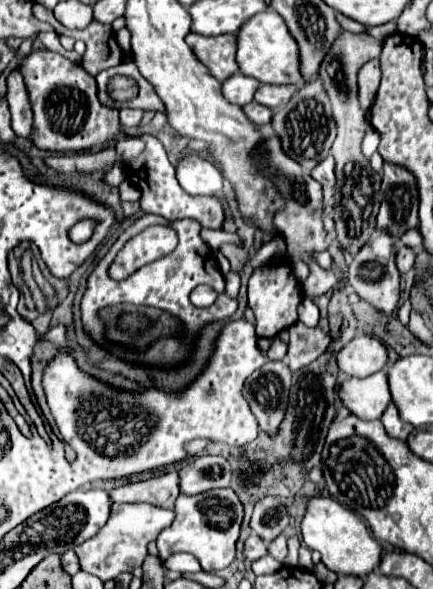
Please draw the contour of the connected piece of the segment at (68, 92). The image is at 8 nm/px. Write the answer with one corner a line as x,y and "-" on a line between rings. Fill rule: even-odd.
34,51
20,65
24,83
30,95
34,125
30,139
38,149
46,151
76,151
88,149
96,143
104,143
114,137
120,129
118,111
102,107
98,103
96,79
82,69
80,63
72,63
54,51

